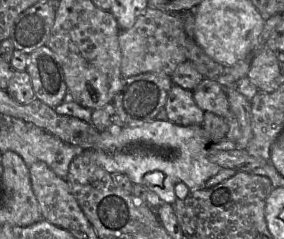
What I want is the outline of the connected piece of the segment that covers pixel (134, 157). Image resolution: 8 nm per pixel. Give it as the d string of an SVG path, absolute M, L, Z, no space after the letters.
M153 120L138 126L123 126L118 129L102 131L90 148L95 155L95 162L110 174L122 173L129 177L133 184L139 184L145 190L155 193L163 203L173 205L178 199L175 194L177 183L189 188L189 193L202 188L205 182L216 175L222 168L210 161L208 156L211 143L202 125L181 126L166 121Z

